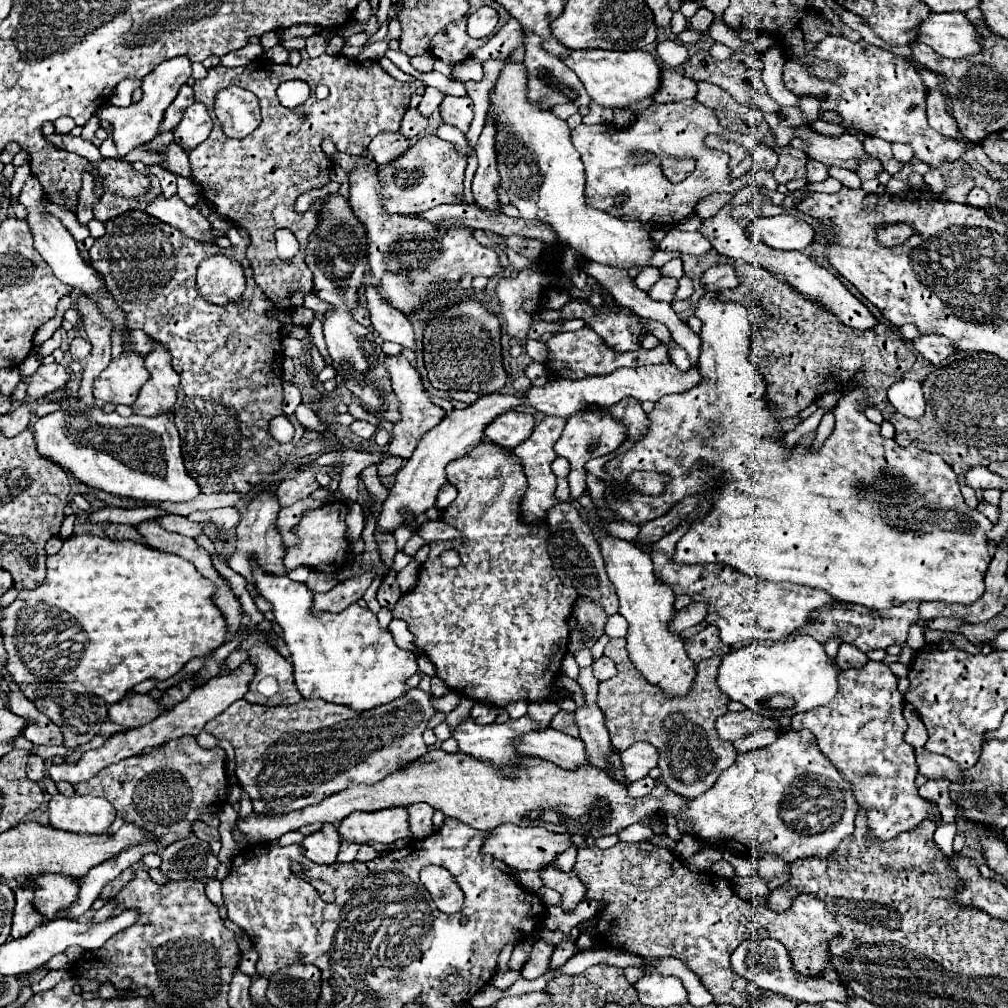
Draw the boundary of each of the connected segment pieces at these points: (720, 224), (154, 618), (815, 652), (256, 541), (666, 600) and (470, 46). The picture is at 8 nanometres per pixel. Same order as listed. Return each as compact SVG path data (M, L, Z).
M733 205L721 207L721 211L715 217L703 221L703 225L699 229L721 255L731 257L731 259L743 259L743 261L747 261L751 265L759 265L759 267L771 271L773 275L781 275L783 281L787 285L791 285L797 293L801 293L803 297L807 297L813 303L821 305L825 311L833 313L843 325L847 325L851 329L867 331L867 329L873 329L877 325L877 319L873 317L873 313L857 297L853 297L849 293L849 289L831 271L815 265L801 251L775 251L775 249L771 249L767 245L757 243L753 237L747 237L747 229L743 225L739 225L739 221L735 221L731 217L731 211L733 211Z
M73 535L71 539L63 541L63 549L57 555L49 555L47 577L45 577L43 585L35 591L19 591L17 599L1 611L1 629L5 635L5 649L7 649L7 661L9 661L7 671L15 683L79 681L79 683L87 685L87 689L91 689L91 693L103 697L107 701L107 705L119 703L137 683L147 681L147 679L165 681L165 679L177 675L185 667L187 661L191 661L195 657L207 657L217 647L227 643L229 625L227 625L223 613L219 611L219 607L213 603L213 593L215 593L215 585L211 581L207 581L203 575L199 575L197 569L181 557L151 549L151 547L135 543L135 541L111 541L107 537L97 537L97 535Z
M799 635L793 641L779 641L773 645L751 643L723 655L717 687L731 701L739 701L763 717L793 717L831 701L837 689L837 669L819 641Z
M263 485L259 489L259 493L249 501L247 511L241 515L241 521L237 525L237 533L235 533L235 547L233 553L229 557L229 567L233 571L237 571L239 575L243 575L247 579L247 583L255 585L253 569L251 569L251 561L255 561L265 573L269 575L285 575L287 569L283 565L283 555L285 555L285 547L283 547L283 539L277 527L277 513L279 513L281 505L277 501L275 495L275 485Z
M605 535L599 545L609 579L617 589L619 613L629 623L627 651L631 663L651 685L659 685L665 697L685 697L691 691L693 679L697 677L697 665L687 657L683 637L669 629L669 623L677 613L673 607L673 589L655 579L649 555L645 555L635 543Z
M459 19L459 21L451 21L447 23L447 27L443 27L433 39L431 39L431 45L429 45L429 51L441 59L443 63L447 65L455 65L455 63L461 63L465 59L471 57L471 53L485 45L491 37L485 37L485 39L471 39L465 31L465 21Z

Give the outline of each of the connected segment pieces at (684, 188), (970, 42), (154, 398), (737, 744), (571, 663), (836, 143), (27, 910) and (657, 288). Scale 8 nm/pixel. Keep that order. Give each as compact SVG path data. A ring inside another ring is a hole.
M695 99L687 101L673 101L673 103L653 103L649 105L633 125L619 129L613 123L601 125L579 125L573 129L571 139L575 149L581 153L581 161L585 165L587 175L587 203L609 213L615 217L635 217L643 223L651 225L677 225L683 219L695 213L695 205L711 195L711 193L733 193L741 187L751 183L753 173L757 171L771 171L777 165L777 155L771 147L757 143L753 149L755 165L753 169L743 175L741 179L731 181L729 167L723 159L723 151L709 149L705 145L705 137L709 133L729 133L717 119L717 115L701 105ZM637 151L651 151L657 159L675 157L675 159L695 159L695 171L681 183L671 183L663 171L661 163L647 163L647 165L633 165L631 167L631 153Z
M963 13L929 15L917 27L917 41L929 45L941 57L967 57L979 53L979 33Z
M155 343L155 351L145 357L145 367L151 373L151 379L139 391L139 397L133 403L133 413L147 417L161 413L171 415L179 387L179 375L171 367L169 353L159 343Z
M761 729L761 731L755 731L755 733L747 733L743 737L739 737L737 741L733 741L733 747L737 753L747 753L747 751L753 751L753 749L759 749L759 747L767 747L769 743L773 743L777 739L779 733L771 733L767 729Z
M567 653L567 655L565 655L565 659L563 659L563 667L561 667L561 673L567 675L567 677L571 677L571 679L577 679L577 675L579 675L579 665L575 663L573 653Z
M801 125L795 127L795 137L799 137L805 143L805 153L811 159L823 161L825 165L837 165L853 171L857 167L857 159L869 157L863 151L863 143L851 133L843 133L839 137L827 137L811 131L811 127L807 125Z
M17 887L15 897L17 897L17 905L15 905L15 913L13 913L11 937L13 939L19 939L19 937L25 937L27 933L31 933L31 929L39 927L45 919L31 905L31 889Z
M661 277L661 279L659 279L659 281L649 289L649 297L655 299L655 301L667 301L667 303L671 303L673 297L675 297L677 287L679 287L677 279Z

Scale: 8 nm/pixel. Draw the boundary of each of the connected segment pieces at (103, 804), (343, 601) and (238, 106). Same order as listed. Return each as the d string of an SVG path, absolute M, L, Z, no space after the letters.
M55 795L49 799L49 825L71 833L107 833L115 821L113 805L95 795Z
M363 571L359 577L351 577L349 581L335 585L331 591L315 595L313 611L315 613L321 613L321 611L341 613L343 609L347 609L349 605L357 603L363 597L365 589L373 583L373 577L375 577L373 571Z
M235 85L217 93L214 113L229 138L247 137L261 123L257 97Z

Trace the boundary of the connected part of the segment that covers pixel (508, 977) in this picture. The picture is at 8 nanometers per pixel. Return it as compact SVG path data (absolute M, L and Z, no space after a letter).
M508 970L504 973L499 972L492 977L489 983L497 989L505 990L509 988L520 976L520 971L516 970Z

